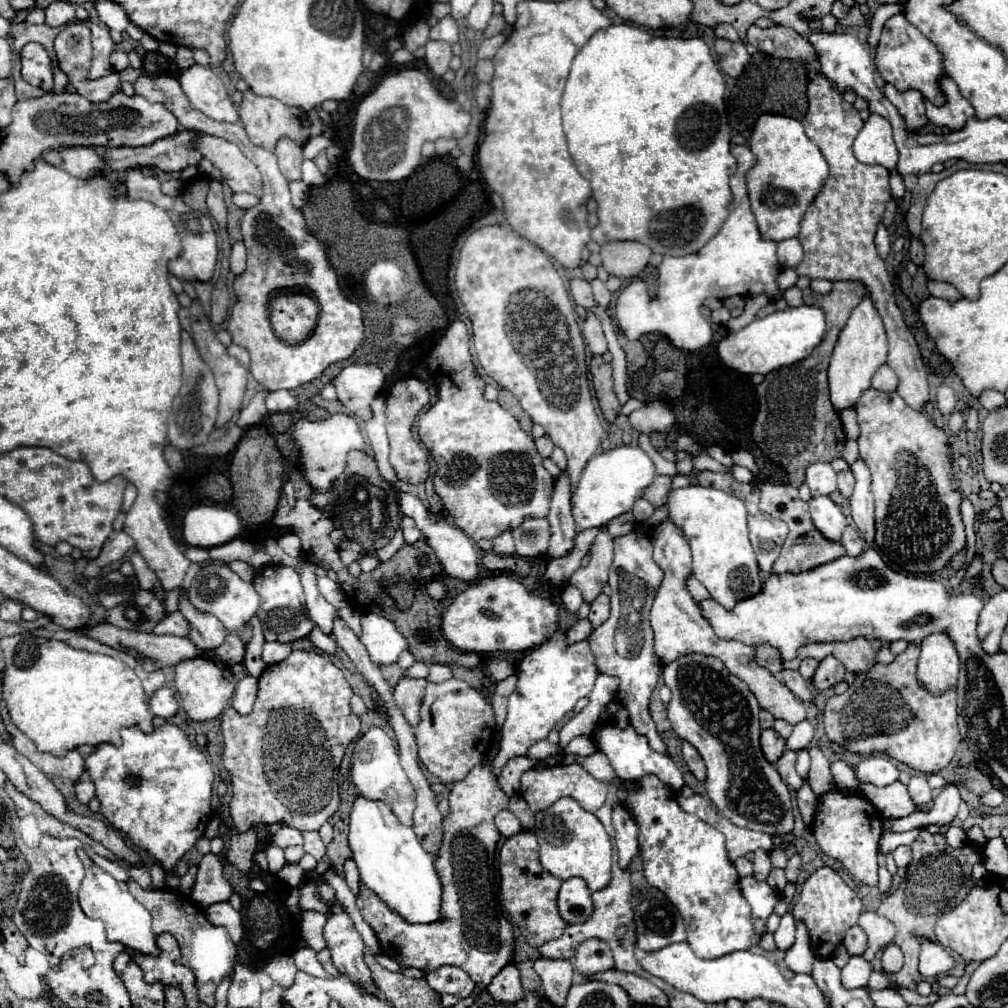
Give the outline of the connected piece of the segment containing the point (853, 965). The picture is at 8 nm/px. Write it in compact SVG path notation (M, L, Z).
M852 956L842 968L842 986L864 988L868 984L868 972L872 972L870 962L866 962L862 956Z

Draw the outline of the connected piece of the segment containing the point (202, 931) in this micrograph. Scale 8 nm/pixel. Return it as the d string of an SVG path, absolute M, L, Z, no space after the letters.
M128 880L126 886L128 886L130 894L134 894L134 898L138 902L142 902L142 906L146 906L146 910L150 910L154 932L156 934L168 932L178 940L178 946L182 952L178 962L182 962L182 966L190 966L190 970L194 970L200 1000L208 1006L214 1006L214 992L226 976L232 976L234 962L237 959L236 944L228 936L226 928L210 924L206 920L206 916L198 908L194 908L192 902L180 898L172 890L144 890L134 880Z

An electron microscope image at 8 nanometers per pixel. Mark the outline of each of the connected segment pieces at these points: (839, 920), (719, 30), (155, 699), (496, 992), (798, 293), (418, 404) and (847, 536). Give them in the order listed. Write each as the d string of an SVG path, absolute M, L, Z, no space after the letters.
M828 866L818 868L814 874L810 874L804 880L800 896L794 900L794 906L792 906L794 920L806 926L810 934L812 952L818 958L834 958L834 952L842 944L846 930L858 922L860 912L862 912L860 896L854 890L850 890L840 878L840 874Z
M718 24L716 26L716 36L718 38L726 38L726 40L732 40L732 42L738 42L738 32L730 26L730 24Z
M166 686L152 694L148 706L150 706L154 716L162 716L162 718L170 718L178 710L178 702L174 698L174 692L170 688L166 688Z
M508 964L498 976L494 976L486 990L500 1004L516 1004L518 1000L524 998L520 974L518 974L518 968L514 964Z
M792 286L792 288L788 288L788 290L784 292L784 300L788 302L788 306L803 305L804 302L802 296L802 290L800 290L800 288L796 288L796 286Z
M406 378L392 386L386 398L386 424L388 424L388 438L390 438L390 464L394 466L400 480L408 484L420 484L428 478L428 456L424 448L412 436L412 422L418 412L428 404L428 388L418 378Z
M850 524L850 526L846 526L846 530L844 530L844 534L842 534L840 544L846 548L848 556L858 556L858 554L864 550L864 538L860 536L858 528L856 528L856 526L852 526L852 524Z

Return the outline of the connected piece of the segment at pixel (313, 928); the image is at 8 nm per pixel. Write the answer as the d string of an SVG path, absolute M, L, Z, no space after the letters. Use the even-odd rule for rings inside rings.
M304 912L302 920L300 920L300 930L302 930L302 938L306 940L306 944L314 950L320 952L326 948L322 930L326 926L326 916L320 912Z

